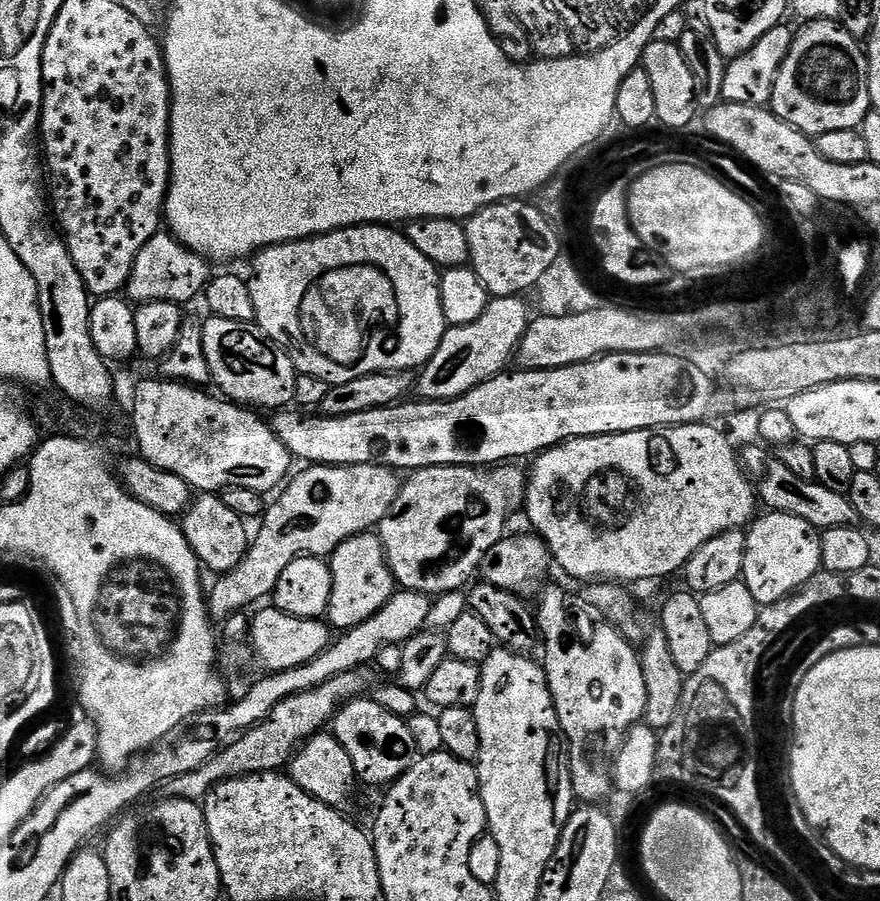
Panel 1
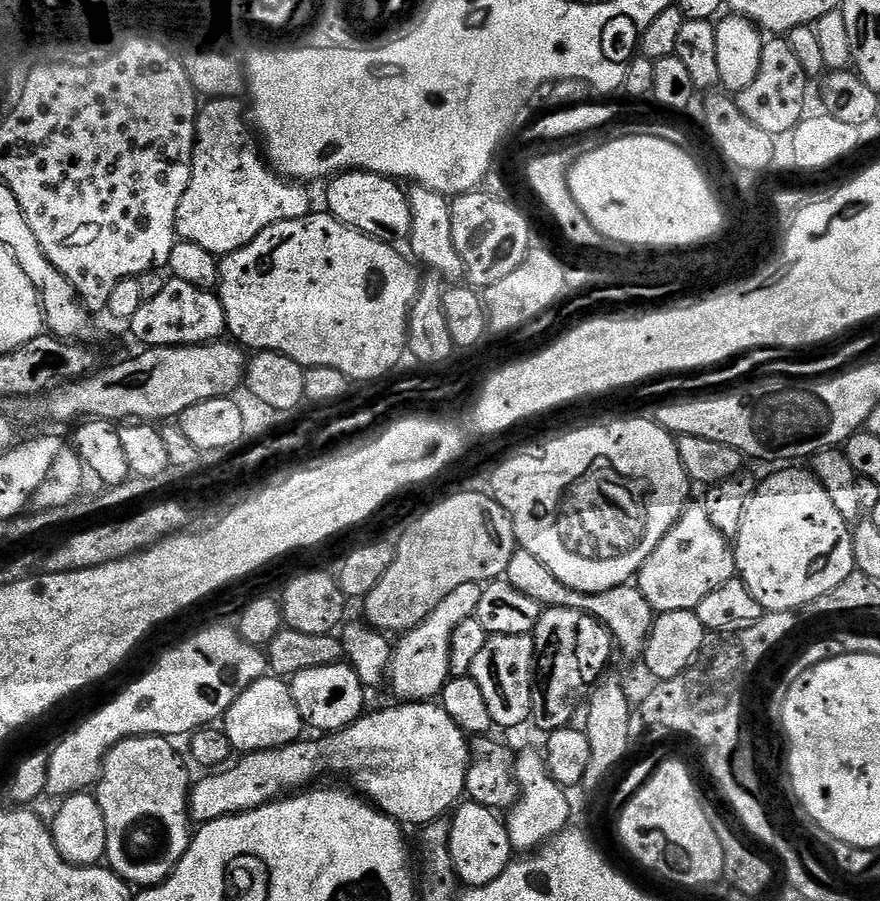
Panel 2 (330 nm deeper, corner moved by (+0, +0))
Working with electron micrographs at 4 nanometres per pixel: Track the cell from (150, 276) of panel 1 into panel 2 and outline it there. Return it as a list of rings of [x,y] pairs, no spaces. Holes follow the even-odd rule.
[[[229,98],[229,99],[209,99],[207,101],[207,103],[204,104],[204,105],[206,105],[205,108],[203,105],[203,107],[201,107],[199,109],[199,111],[197,111],[197,114],[196,114],[196,145],[194,146],[194,150],[192,151],[192,173],[190,174],[190,186],[186,186],[186,194],[182,194],[182,202],[178,202],[178,214],[176,215],[176,235],[177,235],[177,237],[179,237],[180,240],[185,240],[186,242],[190,242],[194,246],[202,246],[202,250],[210,250],[218,258],[223,258],[223,257],[229,256],[230,253],[236,252],[239,248],[245,248],[245,246],[247,244],[249,244],[249,242],[251,242],[251,240],[253,240],[254,238],[258,238],[258,234],[262,234],[262,230],[266,230],[267,228],[269,228],[270,226],[274,226],[278,222],[286,222],[287,220],[297,220],[298,218],[302,218],[303,216],[309,215],[309,213],[311,213],[314,208],[314,205],[312,205],[311,198],[308,197],[307,190],[304,189],[307,187],[305,187],[305,185],[303,183],[293,182],[293,181],[281,176],[279,172],[273,170],[270,167],[267,159],[265,159],[265,157],[262,155],[261,149],[258,147],[257,137],[254,135],[253,129],[250,127],[249,121],[246,119],[246,116],[245,116],[246,121],[244,121],[244,116],[242,113],[240,113],[239,106],[236,105],[235,103],[237,103],[237,101],[232,98]]]

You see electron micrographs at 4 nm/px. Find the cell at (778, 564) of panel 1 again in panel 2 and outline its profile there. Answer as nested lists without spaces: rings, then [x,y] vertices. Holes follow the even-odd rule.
[[[788,466],[785,472],[761,479],[756,491],[746,502],[746,514],[742,514],[742,530],[734,537],[736,571],[738,578],[754,594],[754,602],[769,612],[794,612],[810,602],[830,594],[834,586],[842,586],[846,578],[856,571],[852,549],[852,528],[843,520],[834,501],[813,476],[800,466]]]

